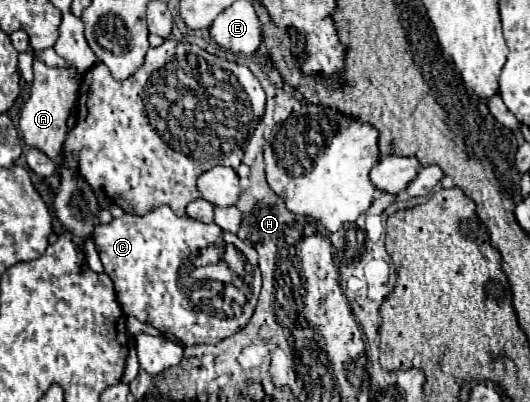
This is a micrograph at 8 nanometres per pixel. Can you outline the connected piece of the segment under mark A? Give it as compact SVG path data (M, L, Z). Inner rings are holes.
M34 60L34 82L30 86L30 98L20 112L20 132L28 146L42 150L48 158L58 162L66 140L66 118L78 100L78 70L74 66L50 68L40 60Z

